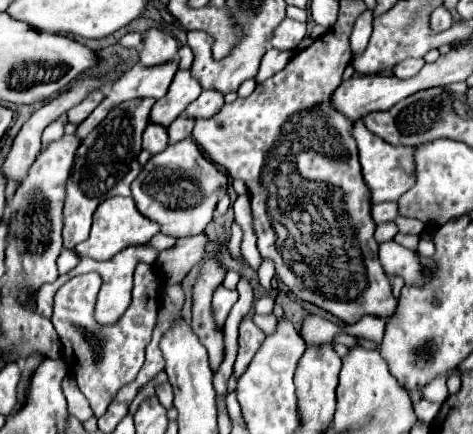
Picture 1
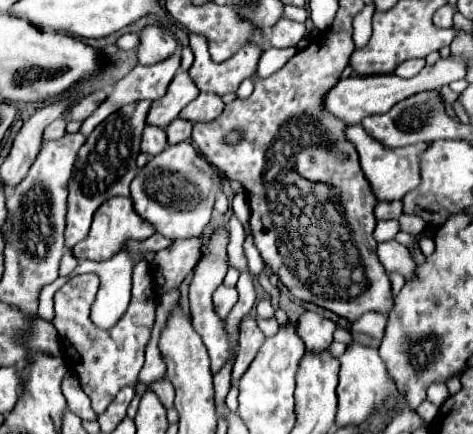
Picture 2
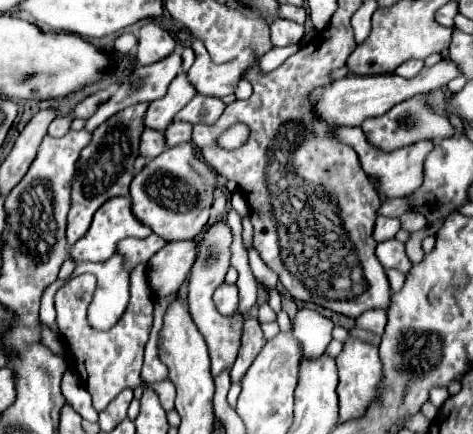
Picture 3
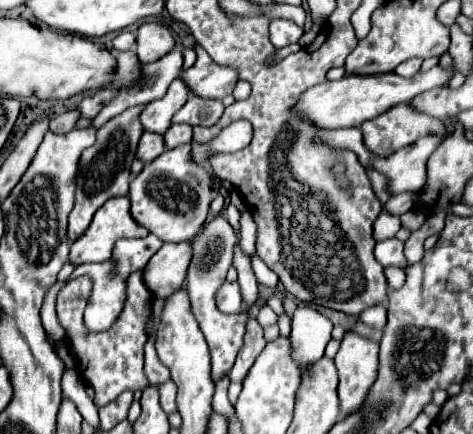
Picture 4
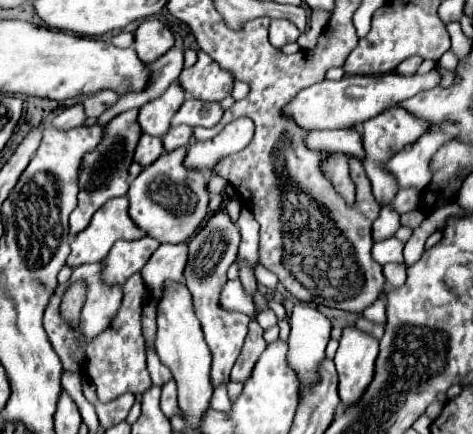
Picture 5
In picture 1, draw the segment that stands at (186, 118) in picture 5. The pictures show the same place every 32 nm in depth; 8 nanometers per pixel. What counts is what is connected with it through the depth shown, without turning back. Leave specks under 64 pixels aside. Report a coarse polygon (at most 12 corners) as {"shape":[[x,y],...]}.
{"shape":[[204,90],[184,114],[210,118],[224,106],[222,92]]}

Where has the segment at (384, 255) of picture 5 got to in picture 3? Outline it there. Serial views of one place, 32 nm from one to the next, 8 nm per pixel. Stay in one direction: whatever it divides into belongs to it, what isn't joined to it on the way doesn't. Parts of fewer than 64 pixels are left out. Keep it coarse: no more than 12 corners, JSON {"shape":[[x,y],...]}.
{"shape":[[396,238],[376,248],[386,270],[408,274],[412,268],[406,248]]}

